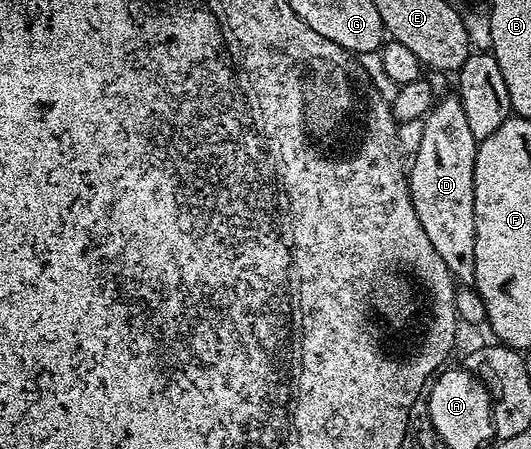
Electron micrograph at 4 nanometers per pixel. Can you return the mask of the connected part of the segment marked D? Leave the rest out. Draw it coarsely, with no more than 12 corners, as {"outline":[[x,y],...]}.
{"outline":[[460,97],[425,115],[411,204],[454,279],[475,276],[475,156]]}

